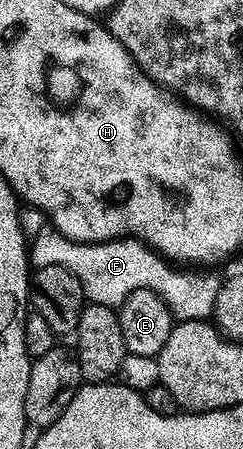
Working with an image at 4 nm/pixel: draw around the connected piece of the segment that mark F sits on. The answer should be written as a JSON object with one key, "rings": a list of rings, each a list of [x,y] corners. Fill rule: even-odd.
{"rings":[[[50,224],[34,232],[30,239],[29,262],[35,268],[60,266],[73,272],[88,303],[118,308],[137,289],[149,289],[165,302],[175,322],[210,319],[215,313],[217,292],[221,285],[220,275],[215,275],[215,272],[192,272],[180,268],[136,238],[115,238],[111,242],[74,242]]]}

